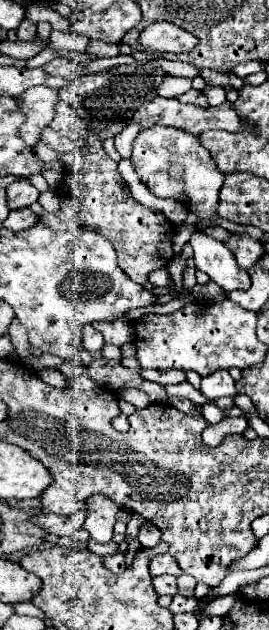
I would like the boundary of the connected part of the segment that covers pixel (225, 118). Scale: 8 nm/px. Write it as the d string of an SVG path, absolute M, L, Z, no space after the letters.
M156 97L156 99L144 103L130 121L132 123L140 123L142 129L148 129L148 127L160 123L160 125L180 127L180 129L184 129L184 131L188 131L192 135L202 135L208 129L224 129L224 131L230 131L230 133L238 133L238 131L242 131L242 125L244 125L242 117L236 113L236 109L232 109L230 101L224 101L218 107L202 109L198 105L190 105L190 103L182 105L178 99L162 99L162 97Z

